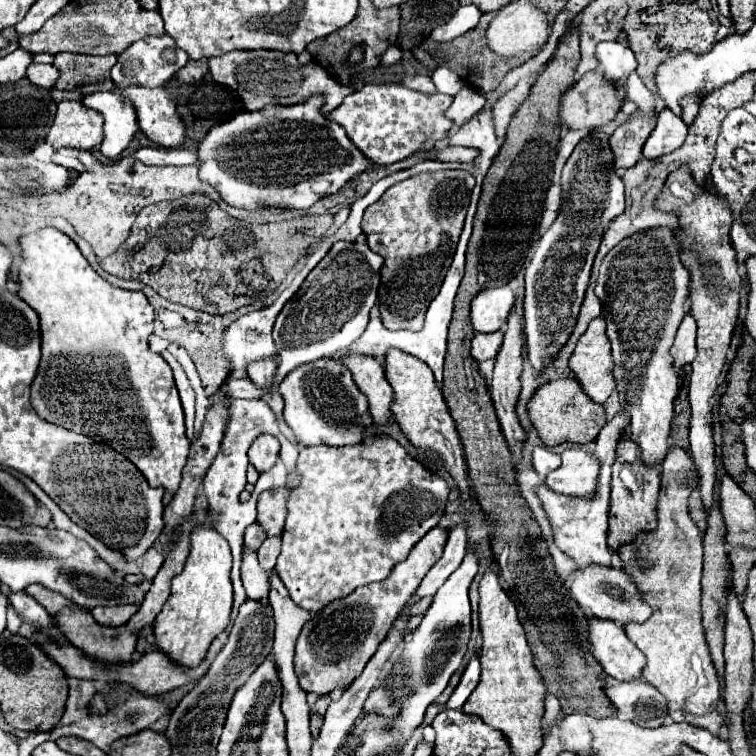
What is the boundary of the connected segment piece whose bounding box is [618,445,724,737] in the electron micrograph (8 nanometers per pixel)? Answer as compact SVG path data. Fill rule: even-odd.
M672 445L668 457L662 463L662 487L658 497L658 529L654 533L646 533L636 539L632 545L620 547L618 555L624 563L624 569L642 591L644 601L648 601L654 609L652 617L644 625L626 625L626 633L630 641L646 655L648 665L642 677L654 685L666 699L670 717L676 723L690 723L702 729L708 729L716 737L720 737L724 727L724 717L720 713L720 681L710 657L710 649L706 643L704 627L702 627L702 611L700 611L700 577L702 577L702 535L688 513L688 497L698 487L700 475L698 467L692 459L692 453L684 447Z

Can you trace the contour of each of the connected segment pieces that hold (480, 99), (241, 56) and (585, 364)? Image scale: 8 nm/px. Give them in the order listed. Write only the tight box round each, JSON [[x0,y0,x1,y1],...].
[[446,87,486,127],[210,51,356,111],[570,317,616,403]]

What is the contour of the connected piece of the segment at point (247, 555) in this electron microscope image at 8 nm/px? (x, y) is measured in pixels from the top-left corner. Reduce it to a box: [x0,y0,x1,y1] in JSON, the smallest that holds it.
[242,547,268,601]

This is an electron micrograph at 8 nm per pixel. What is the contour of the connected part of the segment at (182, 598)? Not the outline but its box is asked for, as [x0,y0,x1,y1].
[154,525,232,667]

